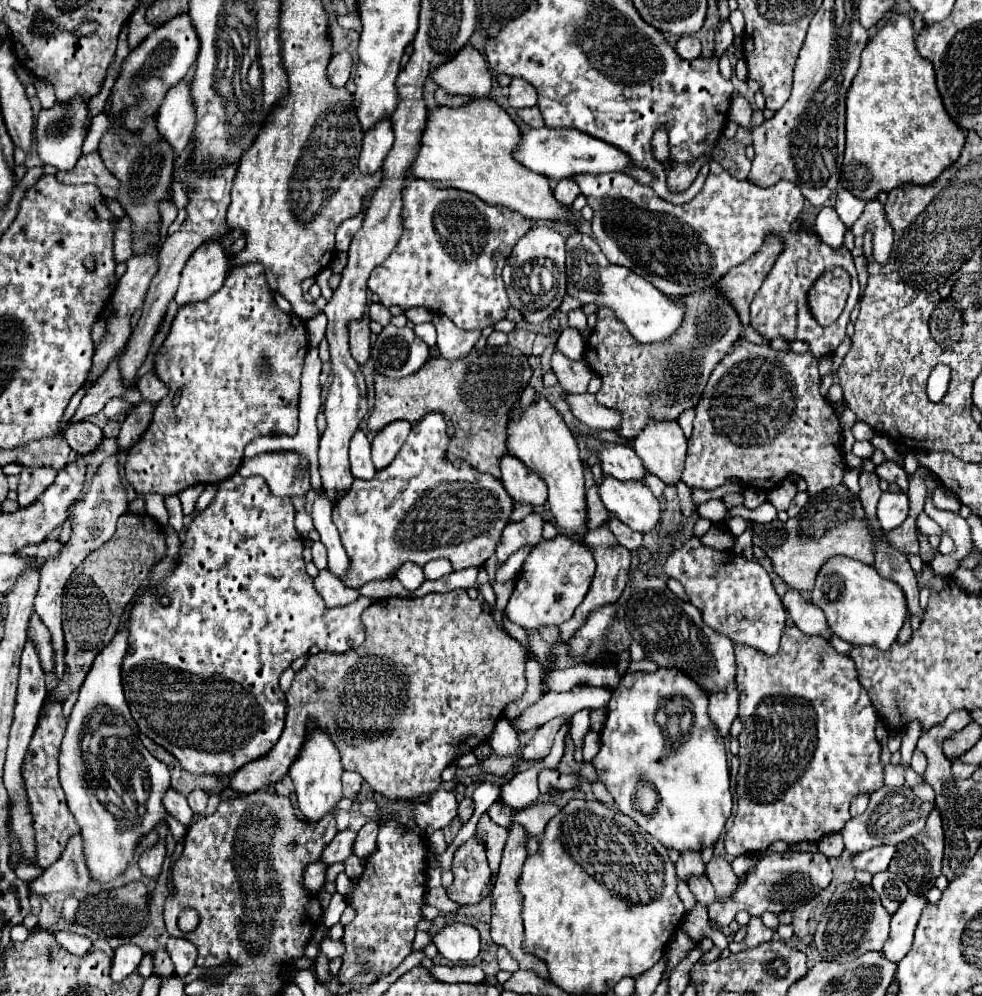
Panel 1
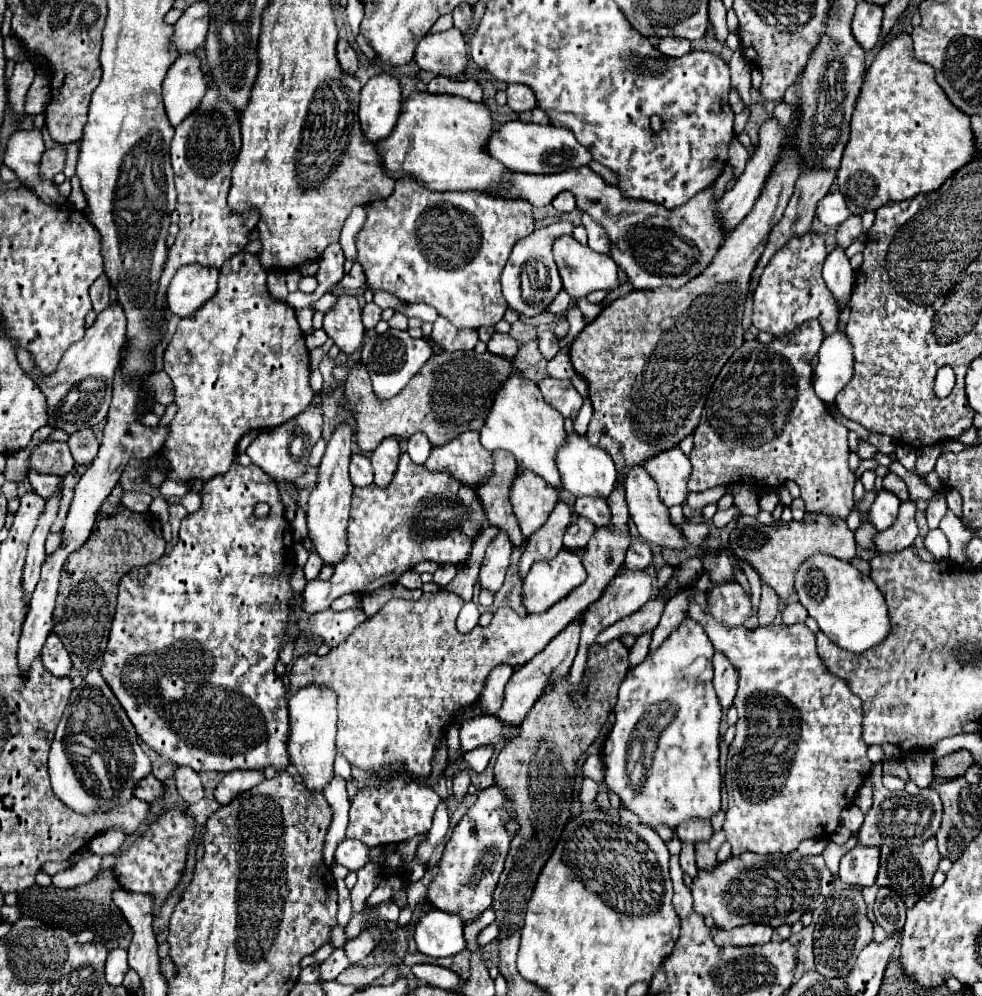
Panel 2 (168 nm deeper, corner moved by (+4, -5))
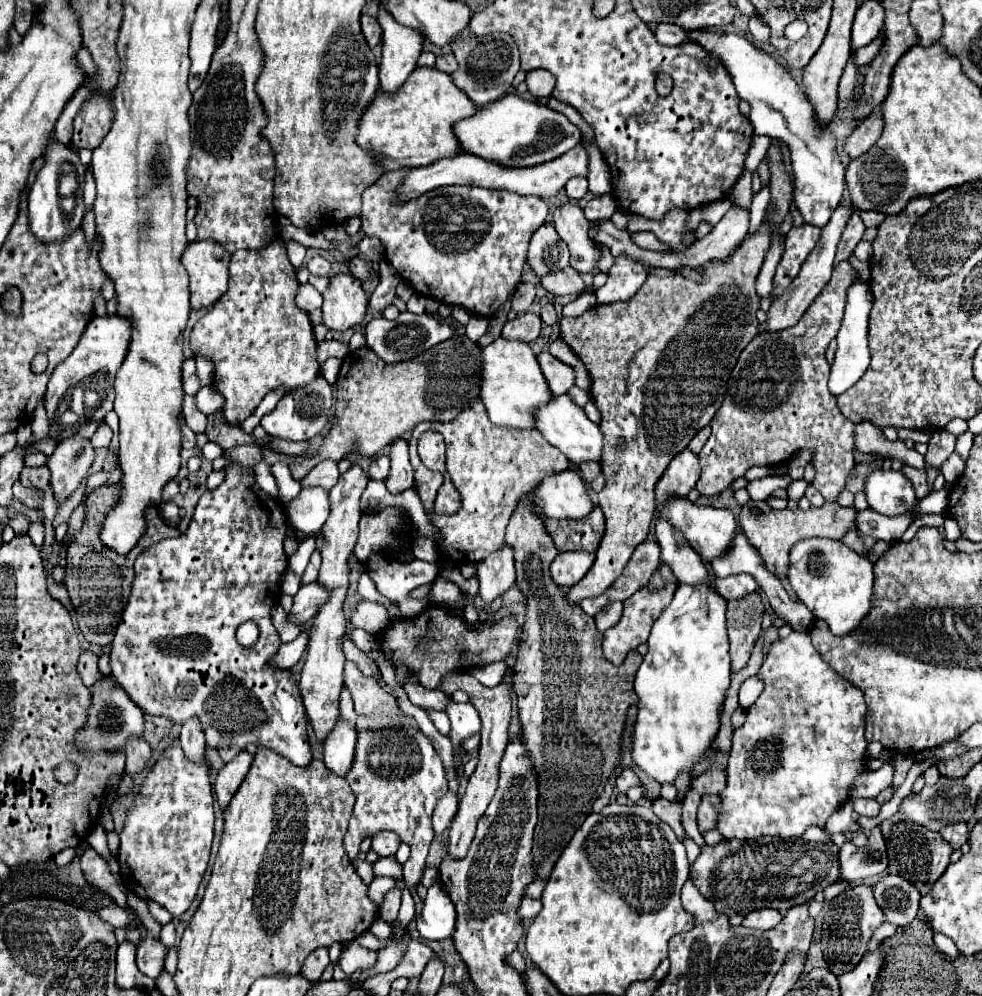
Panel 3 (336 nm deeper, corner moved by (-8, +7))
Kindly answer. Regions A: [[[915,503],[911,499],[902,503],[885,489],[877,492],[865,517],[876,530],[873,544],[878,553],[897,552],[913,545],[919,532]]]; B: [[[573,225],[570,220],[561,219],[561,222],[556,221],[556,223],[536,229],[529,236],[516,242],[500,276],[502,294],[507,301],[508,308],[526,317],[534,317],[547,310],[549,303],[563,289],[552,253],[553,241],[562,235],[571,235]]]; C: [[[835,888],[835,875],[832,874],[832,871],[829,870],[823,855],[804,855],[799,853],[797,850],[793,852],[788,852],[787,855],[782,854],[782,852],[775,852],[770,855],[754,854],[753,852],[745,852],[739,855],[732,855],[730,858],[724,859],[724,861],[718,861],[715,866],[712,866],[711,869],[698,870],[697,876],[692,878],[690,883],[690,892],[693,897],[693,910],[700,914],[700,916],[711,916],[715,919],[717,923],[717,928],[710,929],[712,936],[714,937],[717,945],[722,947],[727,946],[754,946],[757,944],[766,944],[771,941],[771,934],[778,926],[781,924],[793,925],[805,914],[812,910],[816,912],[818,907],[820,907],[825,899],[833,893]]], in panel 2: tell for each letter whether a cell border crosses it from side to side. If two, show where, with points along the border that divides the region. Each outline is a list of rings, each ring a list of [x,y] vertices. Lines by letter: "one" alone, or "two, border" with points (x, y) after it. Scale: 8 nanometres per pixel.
A: two, border (902, 503), (891, 525), (883, 531), (876, 532)
B: one
C: two, border (717, 928), (730, 929), (736, 925), (749, 922), (768, 924), (774, 928)

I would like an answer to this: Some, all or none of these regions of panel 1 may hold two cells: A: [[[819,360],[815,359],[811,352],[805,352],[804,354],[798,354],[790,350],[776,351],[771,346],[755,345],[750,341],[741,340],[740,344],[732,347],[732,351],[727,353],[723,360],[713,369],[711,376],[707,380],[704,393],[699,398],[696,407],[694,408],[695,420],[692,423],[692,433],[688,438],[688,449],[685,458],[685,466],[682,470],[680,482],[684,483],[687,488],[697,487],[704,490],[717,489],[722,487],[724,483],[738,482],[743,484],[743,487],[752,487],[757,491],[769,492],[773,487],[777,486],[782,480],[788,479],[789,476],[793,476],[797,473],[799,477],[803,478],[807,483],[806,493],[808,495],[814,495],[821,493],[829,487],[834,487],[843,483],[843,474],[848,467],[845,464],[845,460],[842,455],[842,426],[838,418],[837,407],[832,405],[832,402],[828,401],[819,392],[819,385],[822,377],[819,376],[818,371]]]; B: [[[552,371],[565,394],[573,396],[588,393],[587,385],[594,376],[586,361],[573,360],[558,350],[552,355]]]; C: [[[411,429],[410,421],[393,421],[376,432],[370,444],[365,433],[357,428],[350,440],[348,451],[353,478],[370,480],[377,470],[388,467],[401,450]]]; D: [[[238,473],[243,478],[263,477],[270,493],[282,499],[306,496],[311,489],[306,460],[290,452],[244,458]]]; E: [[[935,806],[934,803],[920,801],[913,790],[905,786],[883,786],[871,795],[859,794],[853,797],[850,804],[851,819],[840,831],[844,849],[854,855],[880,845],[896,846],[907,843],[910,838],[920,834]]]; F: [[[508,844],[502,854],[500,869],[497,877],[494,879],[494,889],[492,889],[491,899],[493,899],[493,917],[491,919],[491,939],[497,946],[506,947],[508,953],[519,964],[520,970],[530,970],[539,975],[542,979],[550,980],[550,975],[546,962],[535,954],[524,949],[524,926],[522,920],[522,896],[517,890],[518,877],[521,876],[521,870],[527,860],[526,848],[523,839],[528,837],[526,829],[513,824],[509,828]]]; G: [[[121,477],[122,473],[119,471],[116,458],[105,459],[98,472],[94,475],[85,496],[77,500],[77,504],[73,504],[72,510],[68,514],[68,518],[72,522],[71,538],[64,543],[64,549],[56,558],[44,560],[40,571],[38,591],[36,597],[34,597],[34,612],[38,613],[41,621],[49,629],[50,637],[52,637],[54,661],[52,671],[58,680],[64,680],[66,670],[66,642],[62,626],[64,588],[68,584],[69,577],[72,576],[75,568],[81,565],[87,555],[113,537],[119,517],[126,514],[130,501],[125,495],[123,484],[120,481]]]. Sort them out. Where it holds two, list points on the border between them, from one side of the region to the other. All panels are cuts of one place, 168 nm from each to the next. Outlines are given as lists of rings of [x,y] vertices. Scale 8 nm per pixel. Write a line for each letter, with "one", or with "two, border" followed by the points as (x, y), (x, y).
A: one
B: one
C: two, border (370, 444), (371, 462), (378, 469)
D: one
E: two, border (870, 795), (864, 810), (852, 816)
F: one
G: one

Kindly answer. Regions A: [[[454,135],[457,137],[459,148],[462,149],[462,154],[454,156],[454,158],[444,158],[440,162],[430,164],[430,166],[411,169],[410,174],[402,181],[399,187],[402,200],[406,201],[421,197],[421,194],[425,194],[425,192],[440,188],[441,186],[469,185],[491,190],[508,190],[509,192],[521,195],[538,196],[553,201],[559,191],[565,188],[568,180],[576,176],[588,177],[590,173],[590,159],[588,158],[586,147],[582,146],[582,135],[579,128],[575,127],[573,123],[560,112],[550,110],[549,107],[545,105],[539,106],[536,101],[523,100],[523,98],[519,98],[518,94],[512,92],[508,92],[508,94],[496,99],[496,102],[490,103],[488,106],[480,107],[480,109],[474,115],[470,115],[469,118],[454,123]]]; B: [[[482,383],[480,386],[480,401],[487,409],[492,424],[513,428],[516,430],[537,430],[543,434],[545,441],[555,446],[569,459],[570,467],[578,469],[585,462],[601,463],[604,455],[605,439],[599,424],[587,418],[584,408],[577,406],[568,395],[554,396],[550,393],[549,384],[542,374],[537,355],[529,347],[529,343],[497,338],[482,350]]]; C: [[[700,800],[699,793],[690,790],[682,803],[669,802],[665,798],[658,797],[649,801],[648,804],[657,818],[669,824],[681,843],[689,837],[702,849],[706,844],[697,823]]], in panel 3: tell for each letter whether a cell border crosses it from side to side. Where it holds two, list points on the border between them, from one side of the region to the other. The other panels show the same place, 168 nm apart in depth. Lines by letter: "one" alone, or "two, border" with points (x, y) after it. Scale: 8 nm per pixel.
A: two, border (581, 144), (549, 161), (527, 165), (524, 168), (507, 167), (473, 153), (462, 153)
B: two, border (554, 397), (536, 411), (536, 429)
C: two, border (682, 803), (680, 819), (682, 828), (688, 836)

